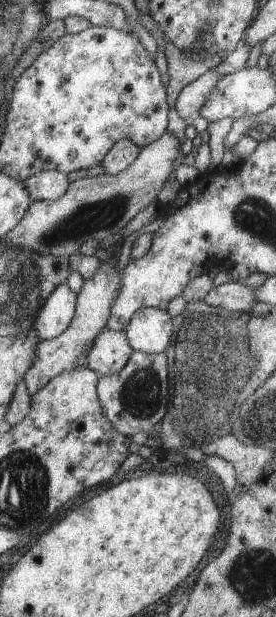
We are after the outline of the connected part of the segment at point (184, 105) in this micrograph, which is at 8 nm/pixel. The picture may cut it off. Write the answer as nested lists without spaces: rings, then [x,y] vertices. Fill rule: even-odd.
[[[213,68],[185,86],[178,94],[175,104],[178,115],[184,119],[187,116],[197,116],[201,107],[207,102],[209,94],[213,92],[213,88],[217,86],[217,82],[221,78],[222,76],[219,76]]]

